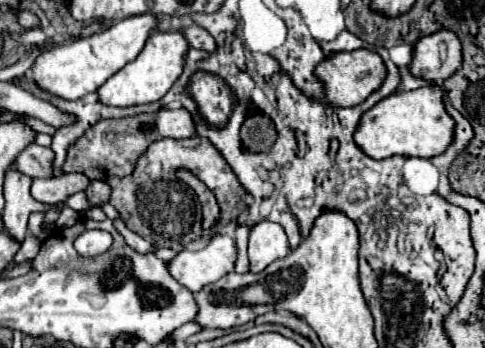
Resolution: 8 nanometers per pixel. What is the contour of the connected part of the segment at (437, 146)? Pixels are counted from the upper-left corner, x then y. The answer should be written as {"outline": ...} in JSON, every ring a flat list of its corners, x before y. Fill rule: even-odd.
{"outline":[[441,85,419,87,407,93,393,93,373,105,361,119,355,131,355,143,373,159,385,159,393,155,403,157,435,157,441,155,453,143,455,121,443,105,445,89]]}

